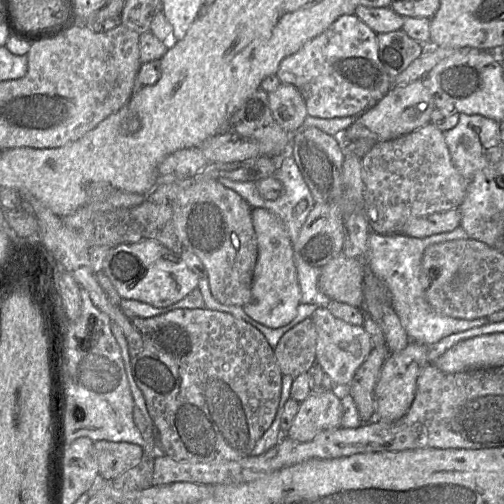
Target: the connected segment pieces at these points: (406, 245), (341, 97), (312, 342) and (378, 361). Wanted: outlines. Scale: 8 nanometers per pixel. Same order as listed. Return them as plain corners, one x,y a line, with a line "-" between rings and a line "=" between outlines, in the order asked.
461,226
449,232
438,233
423,238
411,237
404,234
379,234
370,231
368,237
367,266
387,287
391,296
392,306
411,341
430,346
454,333
488,324
486,317
461,319
436,312
428,303
420,280
423,253
429,245
467,238
469,236
=
342,15
299,51
282,60
276,75
281,83
294,85
300,91
309,116
324,119
358,117
382,99
392,86
392,79
378,57
376,36
356,15
=
306,318
283,334
274,355
281,373
296,378
312,369
316,350
317,330
313,319
=
387,345
374,346
345,390
353,398
363,423
376,419
374,389
389,354

